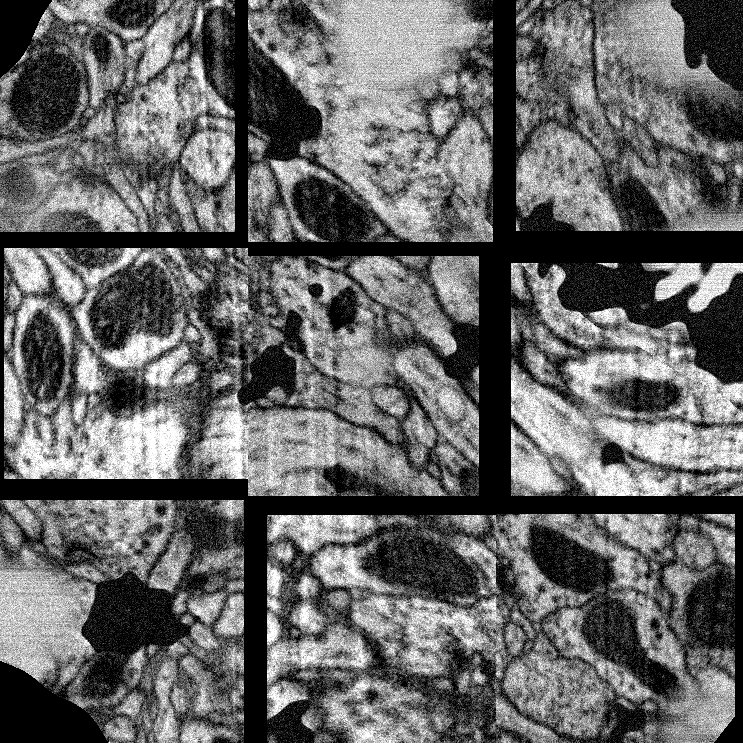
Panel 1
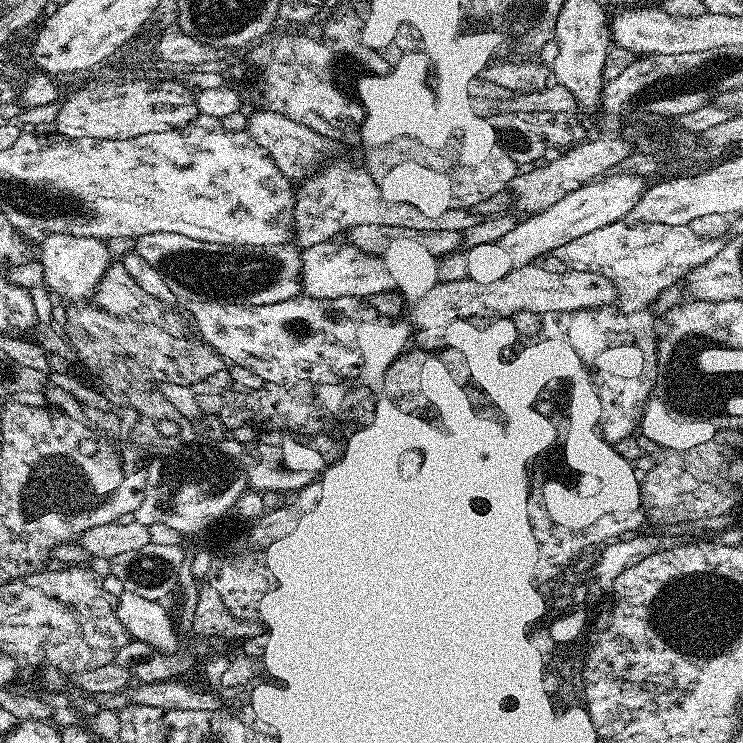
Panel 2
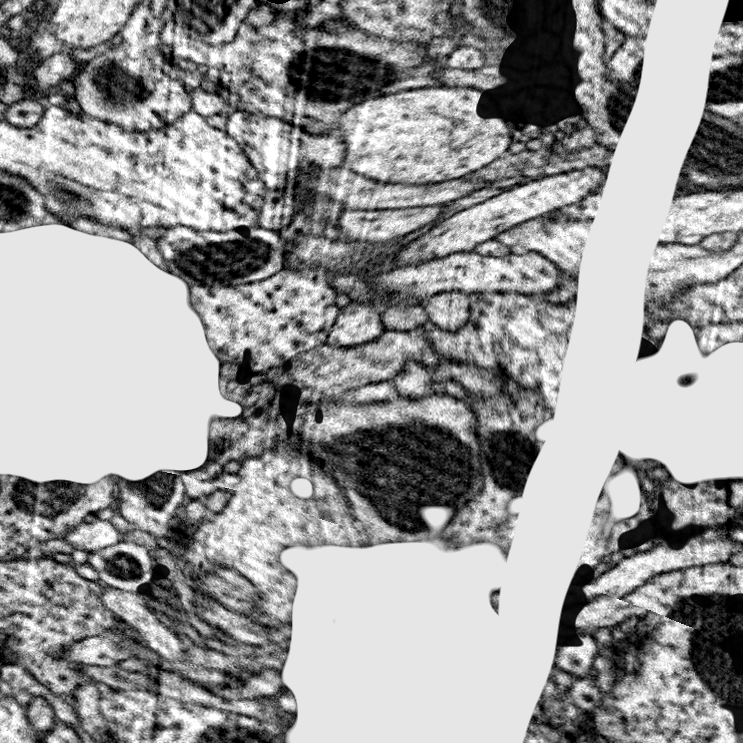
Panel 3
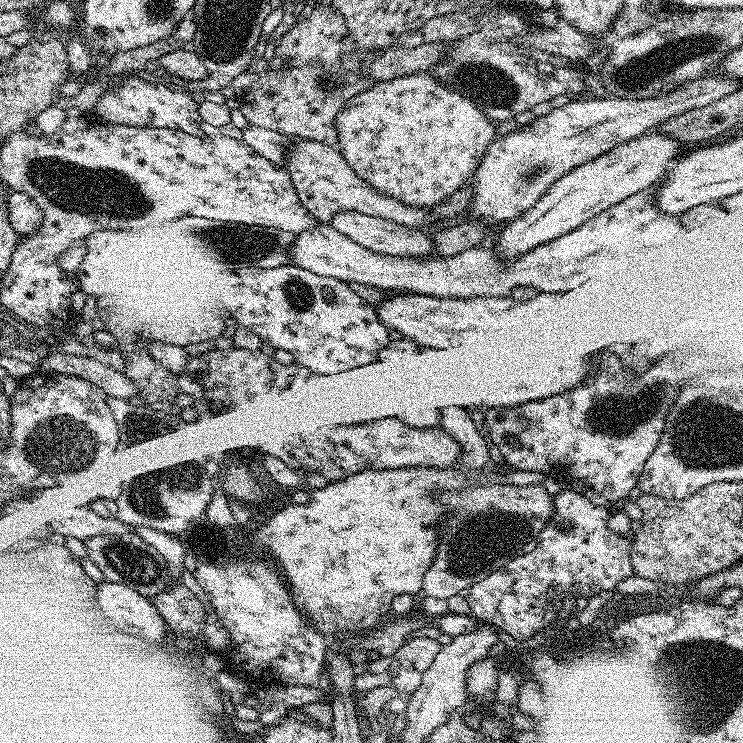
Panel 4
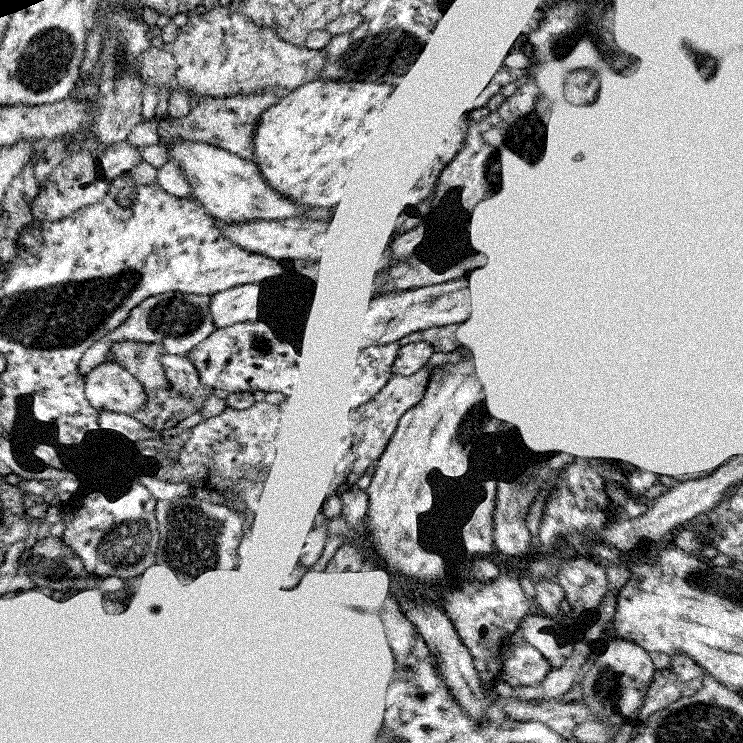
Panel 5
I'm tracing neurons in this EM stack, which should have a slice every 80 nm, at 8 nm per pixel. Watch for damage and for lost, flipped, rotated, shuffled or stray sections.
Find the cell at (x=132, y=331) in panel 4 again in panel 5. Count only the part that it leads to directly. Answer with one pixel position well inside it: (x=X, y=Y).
(x=165, y=408)

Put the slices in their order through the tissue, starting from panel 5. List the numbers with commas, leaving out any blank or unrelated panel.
5, 1, 4, 2, 3

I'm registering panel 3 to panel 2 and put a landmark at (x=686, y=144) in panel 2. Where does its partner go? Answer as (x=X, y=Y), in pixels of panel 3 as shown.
(x=730, y=150)

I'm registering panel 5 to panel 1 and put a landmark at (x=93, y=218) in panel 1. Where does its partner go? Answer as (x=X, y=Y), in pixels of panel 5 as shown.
(x=109, y=521)

